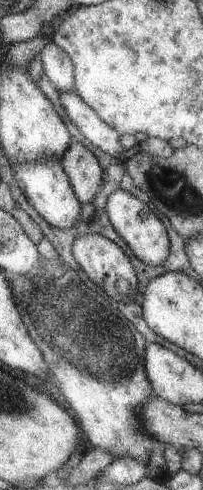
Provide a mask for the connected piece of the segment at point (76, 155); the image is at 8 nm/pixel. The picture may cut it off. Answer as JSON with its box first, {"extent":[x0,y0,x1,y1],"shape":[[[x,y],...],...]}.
{"extent":[60,140,103,204],"shape":[[[73,140],[69,148],[65,150],[60,163],[75,198],[80,204],[91,202],[101,190],[103,170],[101,170],[99,160],[87,148]]]}

